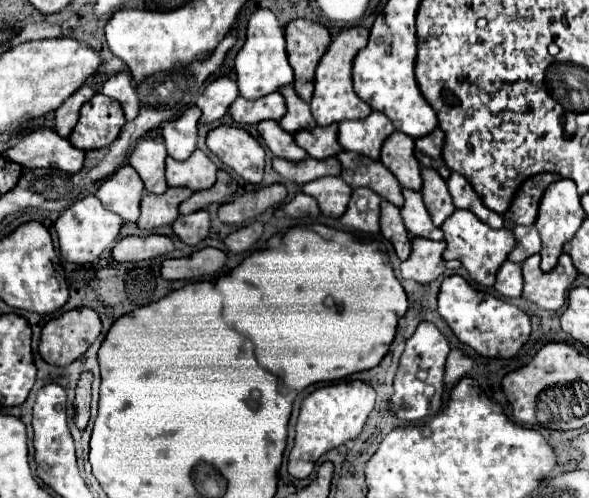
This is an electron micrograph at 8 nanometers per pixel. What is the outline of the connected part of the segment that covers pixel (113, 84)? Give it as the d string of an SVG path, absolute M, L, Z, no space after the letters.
M117 72L115 76L111 76L103 86L103 94L109 98L115 98L123 106L127 120L133 120L137 116L139 100L137 100L133 82L127 72Z

